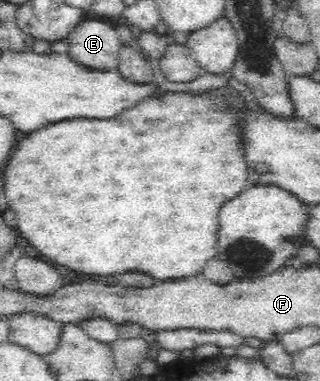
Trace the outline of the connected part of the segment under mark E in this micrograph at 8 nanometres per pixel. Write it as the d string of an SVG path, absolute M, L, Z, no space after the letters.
M100 20L77 22L67 34L67 54L81 66L107 71L119 64L119 52L123 47L118 30Z

